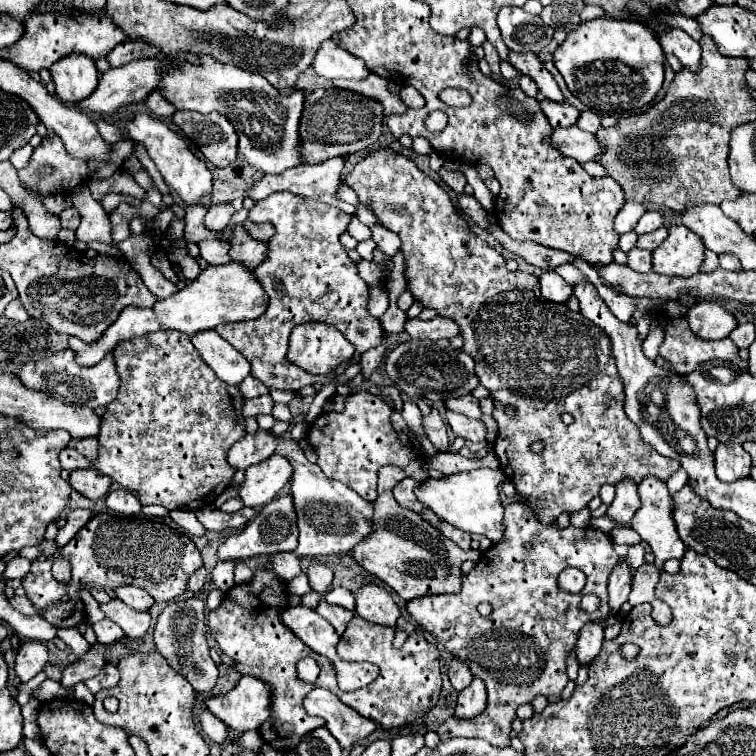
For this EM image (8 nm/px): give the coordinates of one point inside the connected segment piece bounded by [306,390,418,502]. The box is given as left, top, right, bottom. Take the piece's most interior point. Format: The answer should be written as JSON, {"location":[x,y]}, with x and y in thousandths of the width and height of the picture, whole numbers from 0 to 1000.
{"location":[466,589]}

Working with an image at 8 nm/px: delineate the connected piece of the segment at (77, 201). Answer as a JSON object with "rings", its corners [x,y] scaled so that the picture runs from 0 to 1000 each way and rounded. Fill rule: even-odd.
{"rings":[[[103,246],[101,251],[93,254],[93,261],[98,275],[106,280],[106,299],[101,304],[101,315],[106,320],[138,320],[138,323],[151,323],[148,310],[146,310],[146,291],[143,283],[138,280],[135,270],[127,267],[114,246]]]}

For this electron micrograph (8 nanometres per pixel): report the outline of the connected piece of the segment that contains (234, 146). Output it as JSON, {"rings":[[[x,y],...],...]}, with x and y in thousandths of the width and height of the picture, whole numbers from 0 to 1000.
{"rings":[[[233,146],[225,159],[265,196],[265,201],[283,220],[296,222],[296,220],[302,220],[312,212],[312,206],[315,206],[315,180],[310,175],[310,167],[294,151],[288,151],[288,148],[265,151],[265,148],[251,148],[251,146]]]}

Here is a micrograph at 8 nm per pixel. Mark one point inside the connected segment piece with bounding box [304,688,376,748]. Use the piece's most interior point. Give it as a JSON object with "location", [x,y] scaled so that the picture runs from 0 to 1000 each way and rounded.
{"location":[456,959]}

